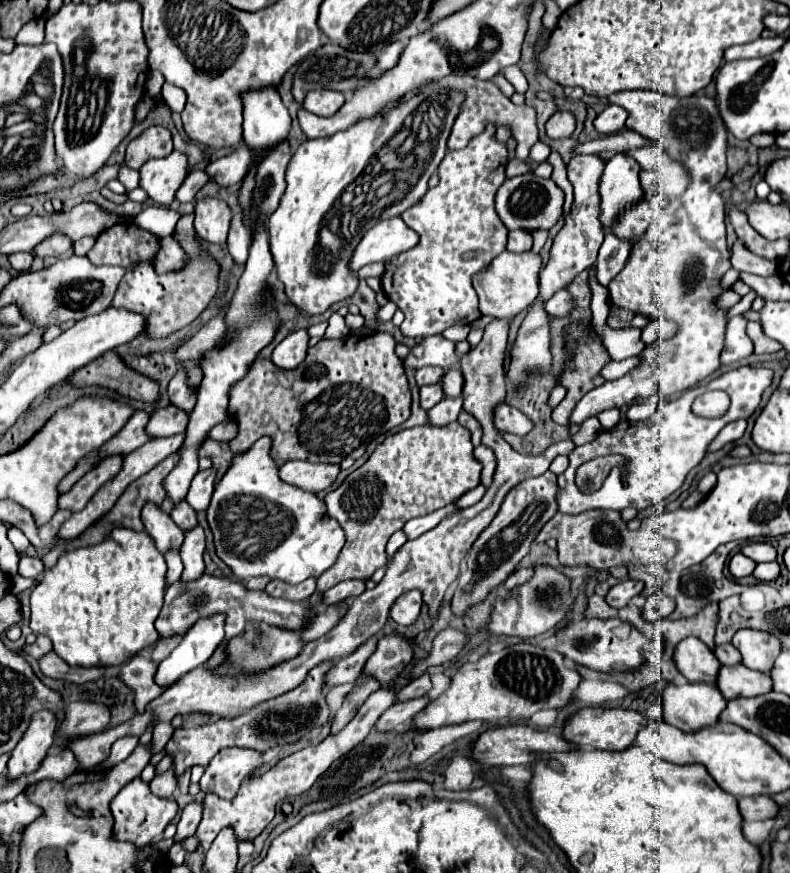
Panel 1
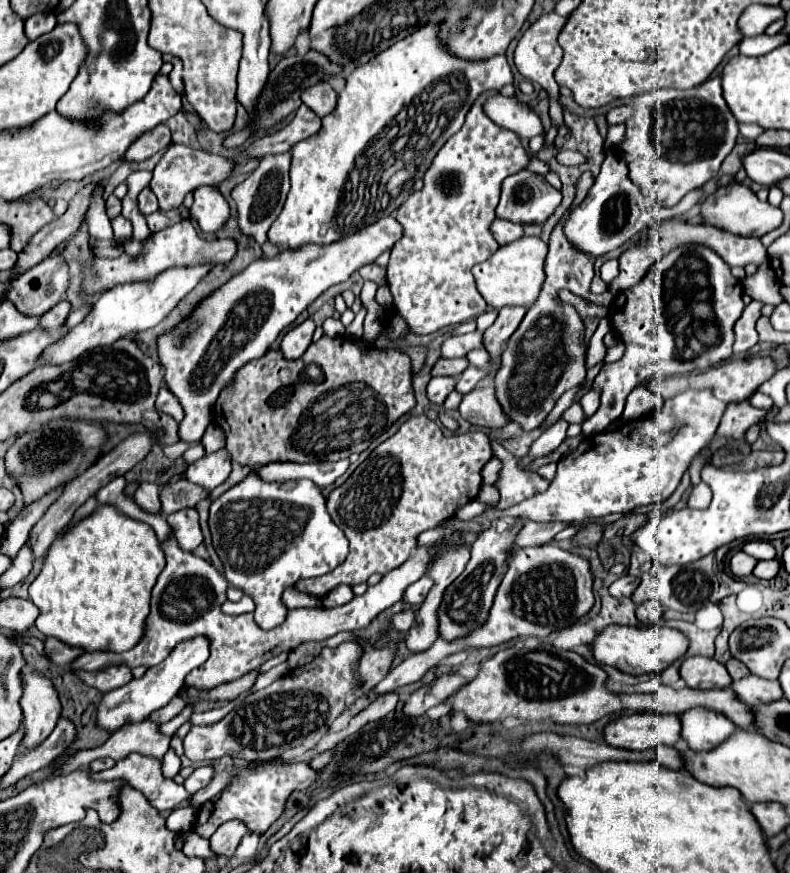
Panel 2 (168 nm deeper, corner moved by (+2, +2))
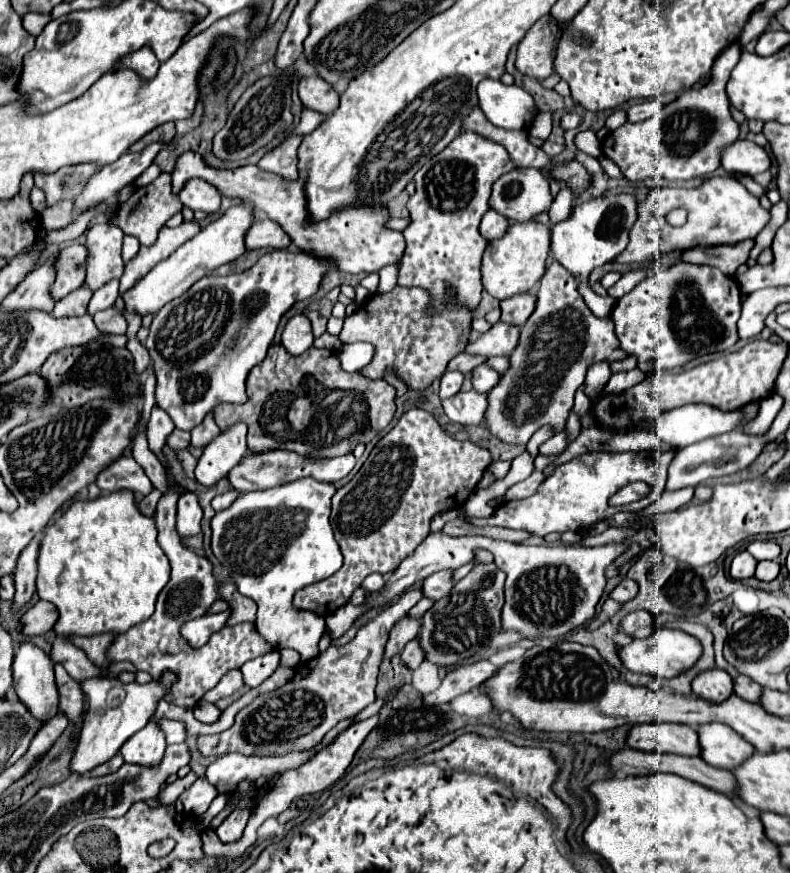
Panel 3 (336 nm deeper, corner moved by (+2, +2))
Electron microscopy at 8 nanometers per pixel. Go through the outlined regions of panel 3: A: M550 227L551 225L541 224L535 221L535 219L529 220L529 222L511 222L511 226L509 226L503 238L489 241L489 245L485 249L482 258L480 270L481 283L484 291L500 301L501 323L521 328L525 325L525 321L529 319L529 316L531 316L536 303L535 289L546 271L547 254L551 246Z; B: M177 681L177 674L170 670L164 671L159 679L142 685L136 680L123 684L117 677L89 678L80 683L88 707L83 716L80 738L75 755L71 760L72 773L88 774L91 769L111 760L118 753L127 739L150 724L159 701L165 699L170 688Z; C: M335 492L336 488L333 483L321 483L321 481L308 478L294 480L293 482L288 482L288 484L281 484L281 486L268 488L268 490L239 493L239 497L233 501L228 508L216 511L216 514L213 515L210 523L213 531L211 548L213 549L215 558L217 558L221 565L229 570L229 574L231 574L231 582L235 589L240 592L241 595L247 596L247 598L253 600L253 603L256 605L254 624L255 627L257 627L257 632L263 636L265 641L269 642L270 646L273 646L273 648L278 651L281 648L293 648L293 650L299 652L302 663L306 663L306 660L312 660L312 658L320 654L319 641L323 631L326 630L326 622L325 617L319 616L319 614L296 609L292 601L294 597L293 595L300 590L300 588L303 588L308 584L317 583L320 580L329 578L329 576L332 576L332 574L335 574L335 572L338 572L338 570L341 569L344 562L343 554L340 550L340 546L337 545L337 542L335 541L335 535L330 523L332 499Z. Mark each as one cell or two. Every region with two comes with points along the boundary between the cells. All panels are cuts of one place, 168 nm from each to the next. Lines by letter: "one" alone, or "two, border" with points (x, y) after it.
A: two, border (534, 292), (512, 295), (499, 300)
B: one
C: one

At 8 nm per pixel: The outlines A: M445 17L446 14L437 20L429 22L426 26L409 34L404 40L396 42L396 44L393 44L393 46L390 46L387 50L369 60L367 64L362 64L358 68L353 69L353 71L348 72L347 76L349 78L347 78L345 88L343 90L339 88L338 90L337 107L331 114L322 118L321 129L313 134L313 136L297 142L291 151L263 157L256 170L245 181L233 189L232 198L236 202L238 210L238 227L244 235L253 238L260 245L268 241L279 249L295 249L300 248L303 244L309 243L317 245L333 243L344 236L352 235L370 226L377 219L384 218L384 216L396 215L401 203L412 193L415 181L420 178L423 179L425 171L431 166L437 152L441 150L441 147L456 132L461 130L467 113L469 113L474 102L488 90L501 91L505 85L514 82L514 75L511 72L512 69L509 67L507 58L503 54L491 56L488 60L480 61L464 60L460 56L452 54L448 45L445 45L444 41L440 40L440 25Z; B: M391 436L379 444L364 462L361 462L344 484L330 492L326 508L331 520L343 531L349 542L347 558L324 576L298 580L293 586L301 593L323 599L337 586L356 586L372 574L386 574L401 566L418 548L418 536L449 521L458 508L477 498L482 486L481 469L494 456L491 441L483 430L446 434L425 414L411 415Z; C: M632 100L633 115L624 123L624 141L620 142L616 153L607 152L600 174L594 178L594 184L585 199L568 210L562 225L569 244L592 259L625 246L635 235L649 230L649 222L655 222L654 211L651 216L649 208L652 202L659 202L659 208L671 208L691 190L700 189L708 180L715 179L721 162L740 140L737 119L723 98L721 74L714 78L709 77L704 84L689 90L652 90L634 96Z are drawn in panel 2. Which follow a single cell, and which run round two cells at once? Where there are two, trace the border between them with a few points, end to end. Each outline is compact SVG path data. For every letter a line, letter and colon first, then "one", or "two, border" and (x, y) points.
A: two, border (290, 151), (289, 189), (278, 216), (270, 225), (267, 233), (268, 240)
B: one
C: two, border (616, 152), (617, 156), (626, 165), (628, 177), (642, 188), (651, 202)

